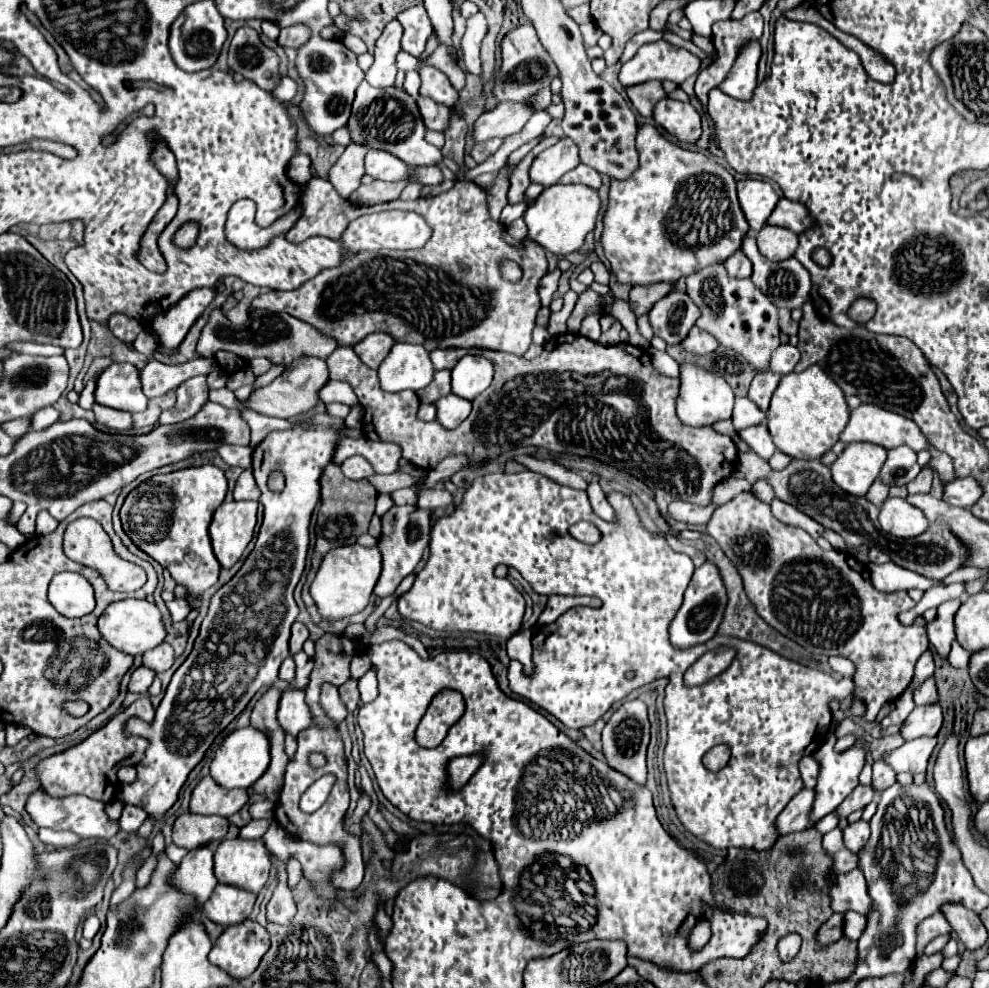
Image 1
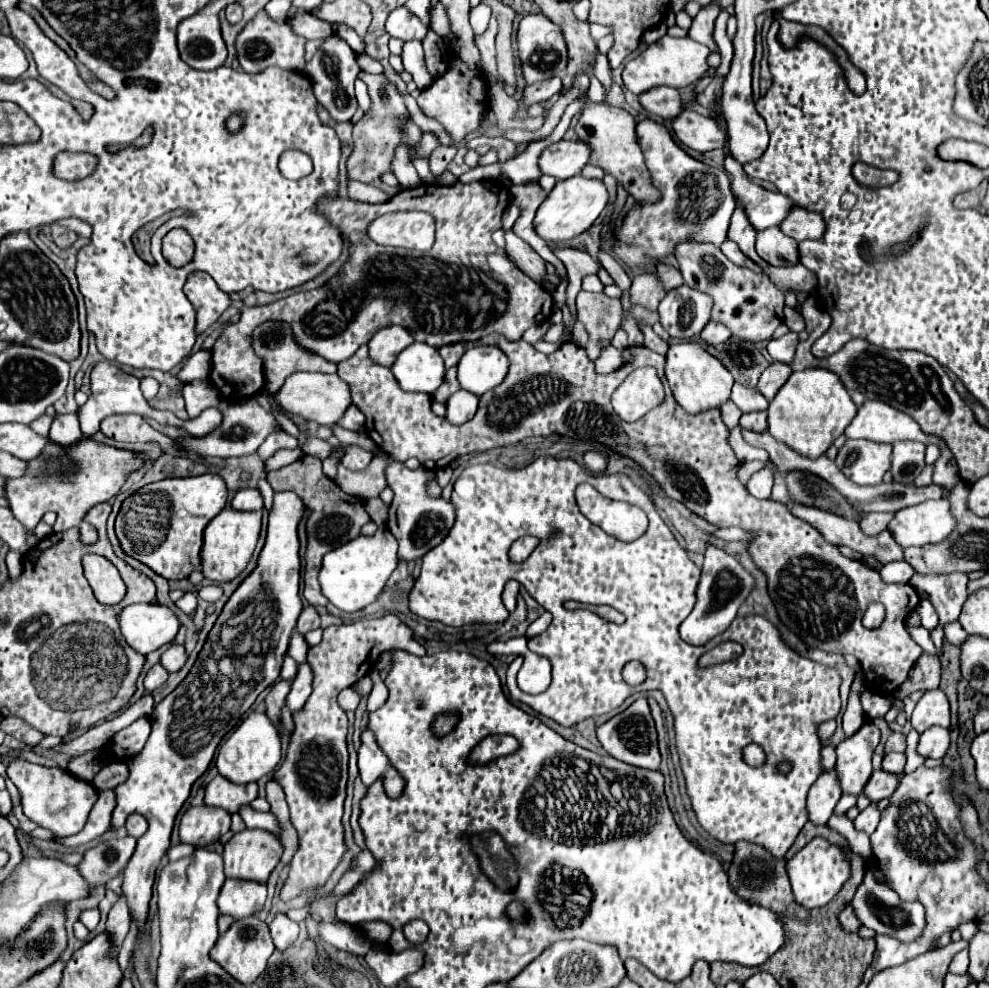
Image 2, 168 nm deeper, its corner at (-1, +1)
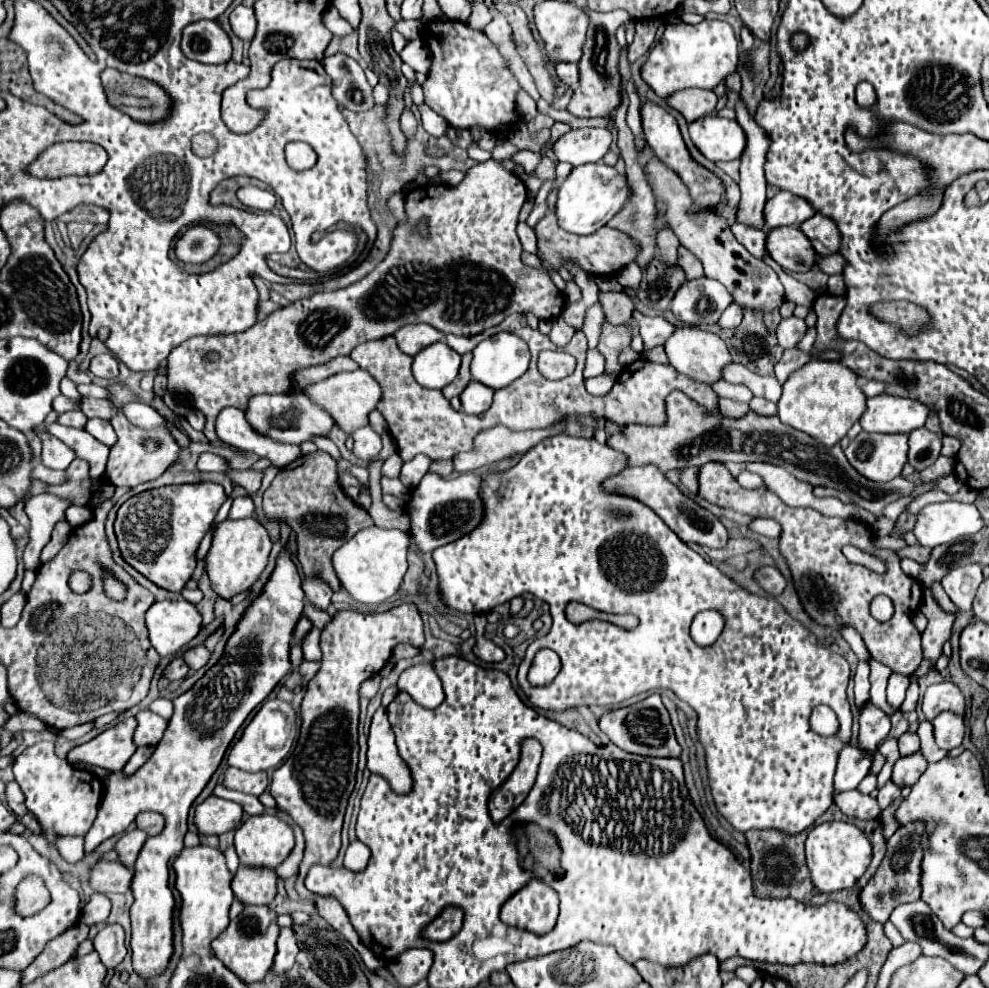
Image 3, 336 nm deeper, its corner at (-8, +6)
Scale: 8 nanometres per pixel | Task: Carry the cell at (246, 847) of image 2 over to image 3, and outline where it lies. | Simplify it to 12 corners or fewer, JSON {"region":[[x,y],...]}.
{"region":[[274,814],[250,816],[234,836],[242,866],[276,868],[294,848]]}

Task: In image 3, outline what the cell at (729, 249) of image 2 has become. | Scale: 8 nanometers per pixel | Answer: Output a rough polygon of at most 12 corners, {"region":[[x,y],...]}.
{"region":[[730,226],[734,238],[754,258],[764,258],[764,230]]}

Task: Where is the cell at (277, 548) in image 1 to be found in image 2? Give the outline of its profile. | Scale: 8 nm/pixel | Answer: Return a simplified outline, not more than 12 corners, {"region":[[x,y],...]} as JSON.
{"region":[[275,493],[257,569],[225,603],[111,829],[149,823],[123,895],[145,931],[175,817],[215,749],[279,679],[303,609],[297,525]]}

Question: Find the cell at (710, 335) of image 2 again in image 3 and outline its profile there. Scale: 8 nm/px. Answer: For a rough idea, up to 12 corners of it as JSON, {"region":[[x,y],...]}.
{"region":[[728,306],[720,316],[720,328],[738,328],[742,308]]}

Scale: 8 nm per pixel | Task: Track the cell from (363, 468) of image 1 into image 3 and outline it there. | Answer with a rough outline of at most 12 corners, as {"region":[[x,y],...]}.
{"region":[[370,426],[356,430],[354,456],[370,462],[382,450]]}

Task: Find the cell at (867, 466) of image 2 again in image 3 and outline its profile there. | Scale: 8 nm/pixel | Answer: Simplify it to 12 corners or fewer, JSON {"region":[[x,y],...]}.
{"region":[[860,432],[844,450],[868,480],[906,464],[906,434]]}

